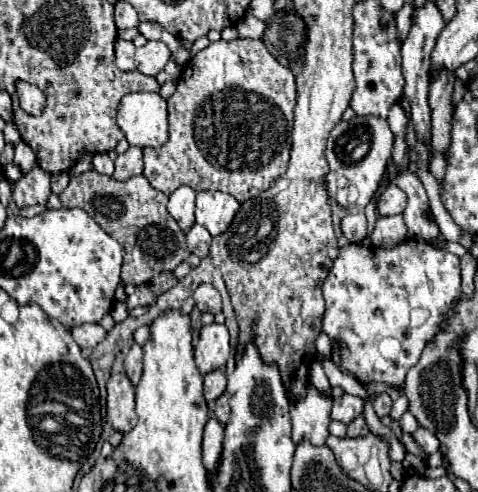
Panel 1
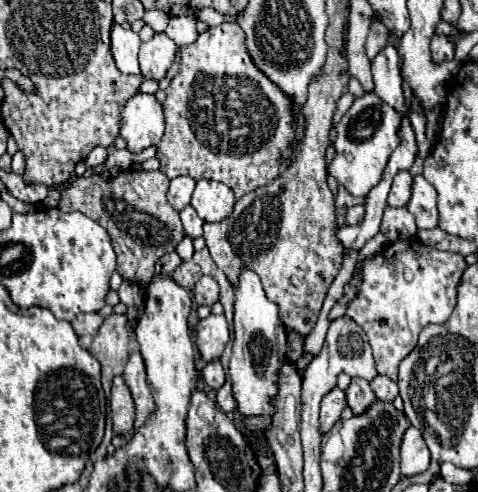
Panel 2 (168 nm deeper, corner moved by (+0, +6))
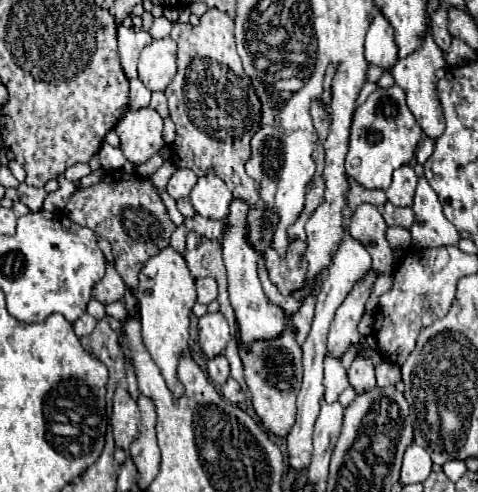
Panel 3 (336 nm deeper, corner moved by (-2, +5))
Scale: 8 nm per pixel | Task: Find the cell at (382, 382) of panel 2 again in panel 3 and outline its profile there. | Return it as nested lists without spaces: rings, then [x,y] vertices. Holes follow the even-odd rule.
[[[382,362],[378,368],[376,368],[376,382],[378,386],[390,386],[390,384],[396,384],[400,380],[400,368],[392,362]]]

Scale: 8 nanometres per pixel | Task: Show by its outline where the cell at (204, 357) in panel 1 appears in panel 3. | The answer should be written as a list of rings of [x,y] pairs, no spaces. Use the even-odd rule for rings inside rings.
[[[220,312],[204,314],[198,320],[198,332],[200,332],[200,346],[208,358],[222,354],[230,340],[228,322]]]

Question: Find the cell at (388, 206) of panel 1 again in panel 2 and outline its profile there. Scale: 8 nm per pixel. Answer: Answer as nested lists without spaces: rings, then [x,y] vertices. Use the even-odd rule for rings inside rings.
[[[408,171],[396,173],[390,195],[388,195],[388,205],[390,207],[404,207],[410,199],[410,189],[412,189],[412,175]]]

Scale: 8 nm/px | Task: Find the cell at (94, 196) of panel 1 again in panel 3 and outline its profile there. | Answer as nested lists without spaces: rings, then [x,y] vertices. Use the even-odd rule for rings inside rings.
[[[108,172],[98,184],[76,190],[66,204],[66,214],[72,222],[92,228],[112,244],[116,270],[130,290],[138,286],[138,272],[144,262],[158,254],[158,250],[166,248],[172,232],[176,230],[154,186],[146,178],[126,172]]]

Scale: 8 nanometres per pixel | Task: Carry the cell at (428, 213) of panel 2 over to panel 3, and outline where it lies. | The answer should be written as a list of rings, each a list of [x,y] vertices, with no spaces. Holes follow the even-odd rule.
[[[424,178],[418,180],[412,208],[416,212],[416,220],[410,228],[414,248],[436,248],[458,244],[460,240],[458,230],[450,220],[446,220],[436,192]]]

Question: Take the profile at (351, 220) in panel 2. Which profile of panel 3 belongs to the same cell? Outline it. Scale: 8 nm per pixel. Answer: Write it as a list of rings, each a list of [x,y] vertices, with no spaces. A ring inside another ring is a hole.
[[[362,204],[352,220],[350,220],[350,236],[358,240],[368,254],[372,256],[372,268],[382,270],[384,274],[390,274],[392,270],[392,248],[386,240],[386,228],[382,214],[372,204]]]

